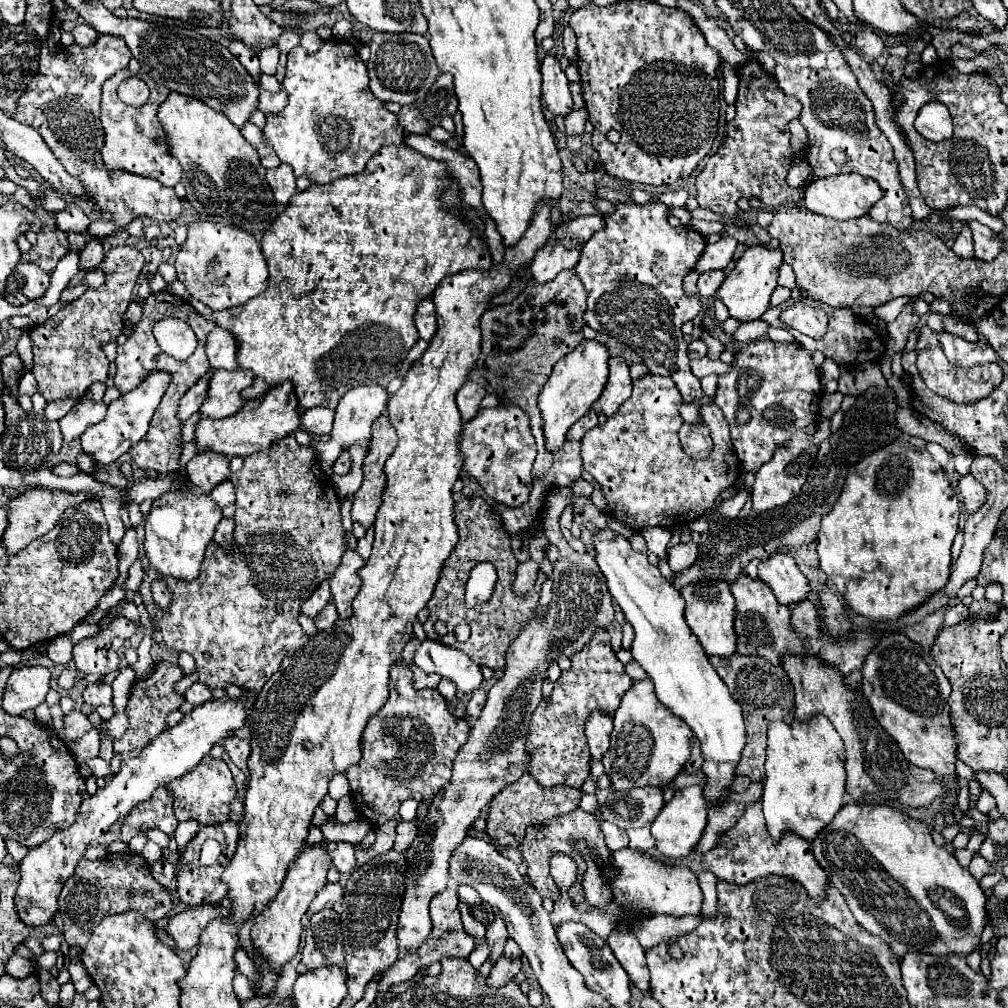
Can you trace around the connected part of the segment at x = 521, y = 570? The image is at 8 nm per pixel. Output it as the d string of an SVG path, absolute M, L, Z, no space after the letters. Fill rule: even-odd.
M531 559L525 563L519 563L517 567L517 579L513 583L513 591L515 593L527 593L531 591L531 587L537 581L537 573L539 573L539 565L533 563Z

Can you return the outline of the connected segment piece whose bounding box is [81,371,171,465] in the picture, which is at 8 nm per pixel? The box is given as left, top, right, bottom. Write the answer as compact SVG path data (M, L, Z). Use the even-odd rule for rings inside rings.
M155 371L151 373L137 389L121 395L119 399L115 399L109 405L109 411L105 415L103 421L99 421L93 427L87 427L85 433L81 435L81 443L83 443L83 453L93 457L93 461L97 461L99 465L109 465L111 461L119 459L123 453L127 453L135 443L139 443L149 429L151 417L169 385L171 377L163 371Z

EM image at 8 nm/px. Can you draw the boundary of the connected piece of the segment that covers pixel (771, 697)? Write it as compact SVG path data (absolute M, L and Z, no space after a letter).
M731 655L731 657L711 657L711 665L719 677L729 687L733 699L743 707L745 719L745 737L747 745L741 753L741 763L737 763L737 775L747 775L751 783L765 777L765 747L767 747L767 725L775 719L793 721L795 703L793 703L793 685L781 665L771 665L759 655Z

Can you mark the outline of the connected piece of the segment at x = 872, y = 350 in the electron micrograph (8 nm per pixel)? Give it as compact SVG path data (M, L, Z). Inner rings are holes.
M789 298L779 307L769 307L769 309L761 315L761 319L763 319L765 323L769 323L771 327L787 329L787 331L797 339L797 343L801 343L801 347L805 347L805 349L809 349L809 351L819 349L827 359L835 361L837 365L853 365L853 367L855 367L855 365L859 365L859 363L869 363L869 361L877 361L879 357L881 358L885 346L882 337L877 335L867 323L863 323L851 309L831 309L831 307L827 307L825 303L817 303L817 301L813 301L813 299L803 299L805 305L821 307L821 309L827 313L827 317L829 317L829 329L827 329L825 337L819 339L819 341L815 341L815 339L811 339L811 337L807 337L807 335L803 335L803 333L799 333L799 331L795 331L795 329L791 329L791 327L785 327L783 321L779 319L782 308L791 306L794 303L795 300Z

